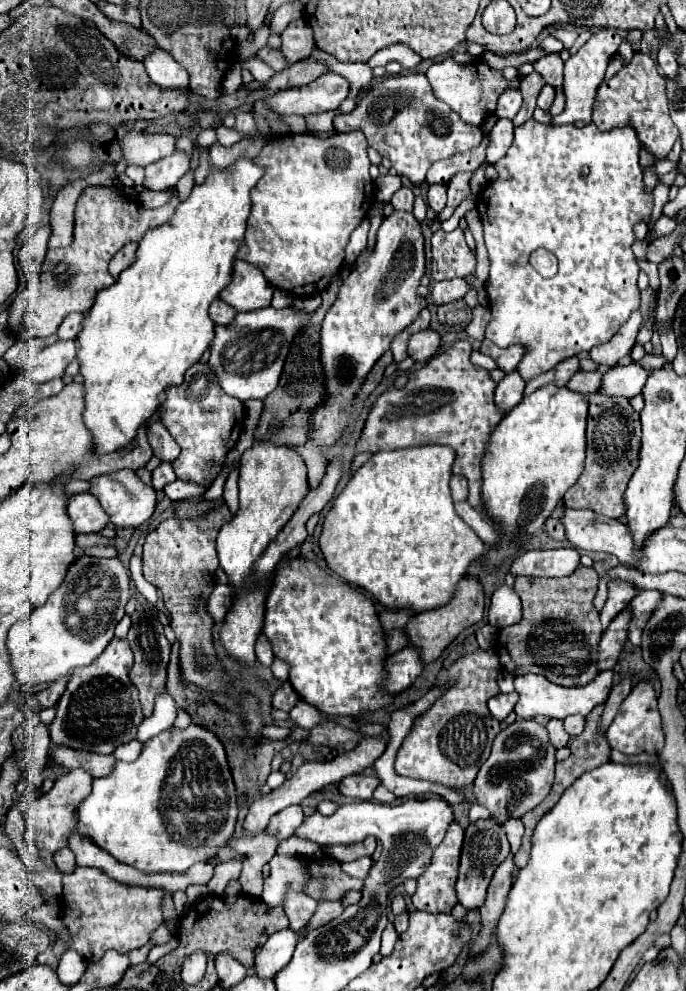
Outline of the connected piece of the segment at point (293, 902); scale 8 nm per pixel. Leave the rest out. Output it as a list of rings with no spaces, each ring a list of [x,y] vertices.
[[[289,893],[285,899],[285,913],[289,917],[289,927],[295,933],[301,933],[307,923],[311,921],[315,909],[317,909],[317,901],[307,897],[307,895],[297,895],[297,893]]]

